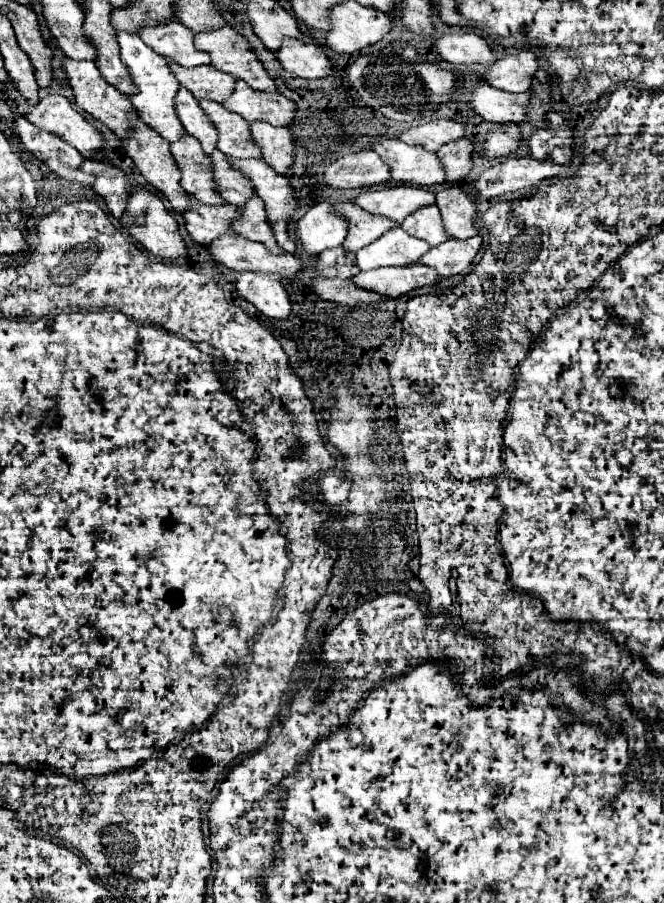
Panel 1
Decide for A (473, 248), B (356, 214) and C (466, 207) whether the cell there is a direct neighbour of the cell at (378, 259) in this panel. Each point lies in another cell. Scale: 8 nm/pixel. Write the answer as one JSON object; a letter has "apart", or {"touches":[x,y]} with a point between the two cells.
{"A":{"touches":[423,255]},"B":{"touches":[377,238]},"C":"apart"}

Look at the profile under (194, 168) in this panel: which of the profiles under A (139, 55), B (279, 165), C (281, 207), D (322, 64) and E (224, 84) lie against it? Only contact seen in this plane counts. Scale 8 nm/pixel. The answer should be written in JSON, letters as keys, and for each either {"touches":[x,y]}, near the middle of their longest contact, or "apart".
{"A":{"touches":[178,140]},"B":"apart","C":"apart","D":"apart","E":"apart"}

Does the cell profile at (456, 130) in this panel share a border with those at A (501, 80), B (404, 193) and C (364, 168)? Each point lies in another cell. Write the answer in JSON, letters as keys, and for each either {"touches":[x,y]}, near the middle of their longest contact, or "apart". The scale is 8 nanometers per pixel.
{"A":"apart","B":"apart","C":"apart"}

